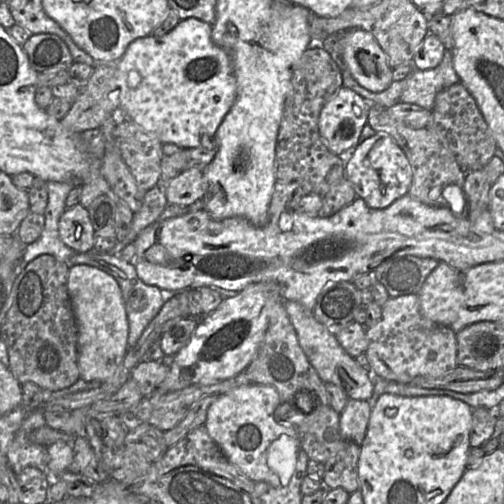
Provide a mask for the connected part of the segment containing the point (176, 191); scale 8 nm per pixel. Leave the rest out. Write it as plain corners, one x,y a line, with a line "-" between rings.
182,171
166,183
165,195
169,205
189,206
201,200
204,195
203,171

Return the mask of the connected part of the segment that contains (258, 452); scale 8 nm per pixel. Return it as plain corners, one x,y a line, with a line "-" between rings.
242,385
217,396
208,409
204,424
230,462
243,474
255,482
265,481
274,487
289,483
302,449
297,429
276,417
279,402
279,393
274,386

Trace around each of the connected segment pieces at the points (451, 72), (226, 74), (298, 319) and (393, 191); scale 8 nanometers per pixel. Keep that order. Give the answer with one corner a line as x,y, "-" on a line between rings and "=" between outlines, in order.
445,49
444,57
437,67
429,70
413,68
405,79
405,89
400,101
432,111
436,95
459,82
460,79
454,69
452,52
=
195,18
179,20
177,26
167,34
155,37
149,35
133,42
123,57
117,61
116,88
119,90
119,110
124,117
140,125
143,129
157,136
162,144
175,144
181,149
196,148
203,142
214,139
215,133
232,107
237,92
237,85
228,54
214,44
211,38
212,26
=
284,301
288,317
297,333
298,341
324,382
333,383
341,387
348,398
356,400
369,400
374,389
374,378
366,372
355,358
351,357
340,345
335,335
331,334
314,316
313,311
308,310
296,301
=
384,132
359,142
345,157
345,177
351,182
357,197
374,209
384,209
408,194
413,173
404,151

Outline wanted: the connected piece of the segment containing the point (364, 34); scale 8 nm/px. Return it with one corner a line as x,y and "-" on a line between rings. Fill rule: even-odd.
363,29
341,34
341,54
354,79
371,92
382,92
393,82
385,52
374,36

